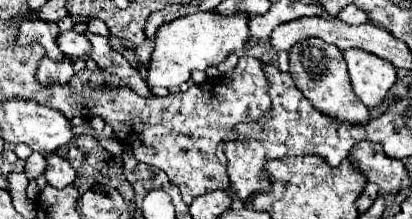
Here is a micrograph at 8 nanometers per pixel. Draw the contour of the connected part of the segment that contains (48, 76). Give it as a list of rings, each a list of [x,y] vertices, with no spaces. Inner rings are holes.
[[[44,58],[36,72],[40,86],[54,86],[54,84],[70,82],[72,76],[74,76],[74,70],[72,70],[72,62],[68,58],[62,64],[56,64],[56,62],[50,62],[48,58]]]

